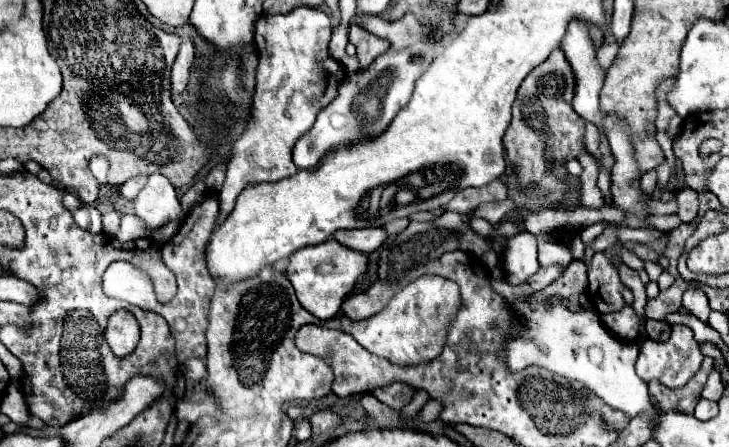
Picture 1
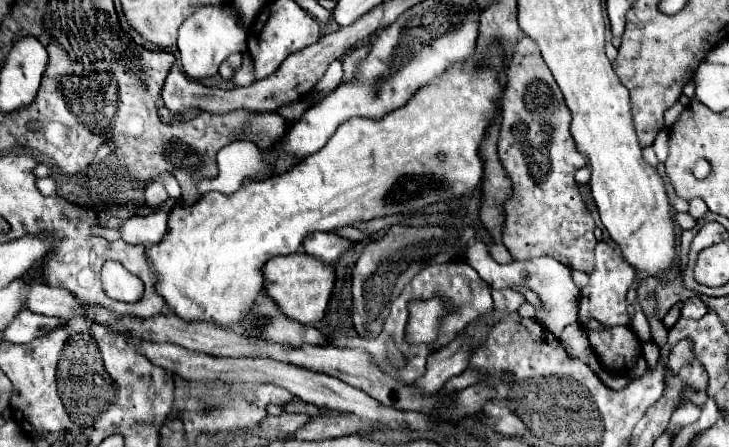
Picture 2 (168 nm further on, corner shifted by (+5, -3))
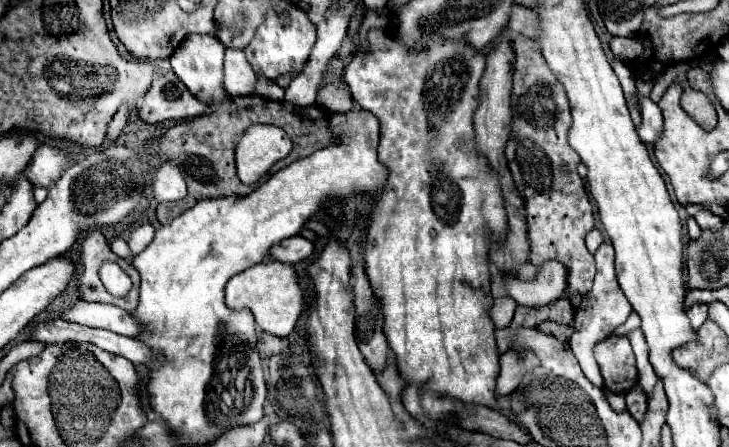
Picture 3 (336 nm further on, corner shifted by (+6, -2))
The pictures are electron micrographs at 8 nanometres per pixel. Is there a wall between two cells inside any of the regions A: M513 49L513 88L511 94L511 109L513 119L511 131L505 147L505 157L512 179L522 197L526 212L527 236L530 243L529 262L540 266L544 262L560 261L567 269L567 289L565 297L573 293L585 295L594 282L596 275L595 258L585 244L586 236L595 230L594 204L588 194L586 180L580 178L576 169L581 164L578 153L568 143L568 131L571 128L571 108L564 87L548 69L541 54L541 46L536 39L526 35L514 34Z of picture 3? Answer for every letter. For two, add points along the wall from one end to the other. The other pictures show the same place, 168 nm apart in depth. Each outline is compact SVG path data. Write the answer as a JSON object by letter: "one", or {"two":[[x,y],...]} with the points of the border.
{"A":"one"}

